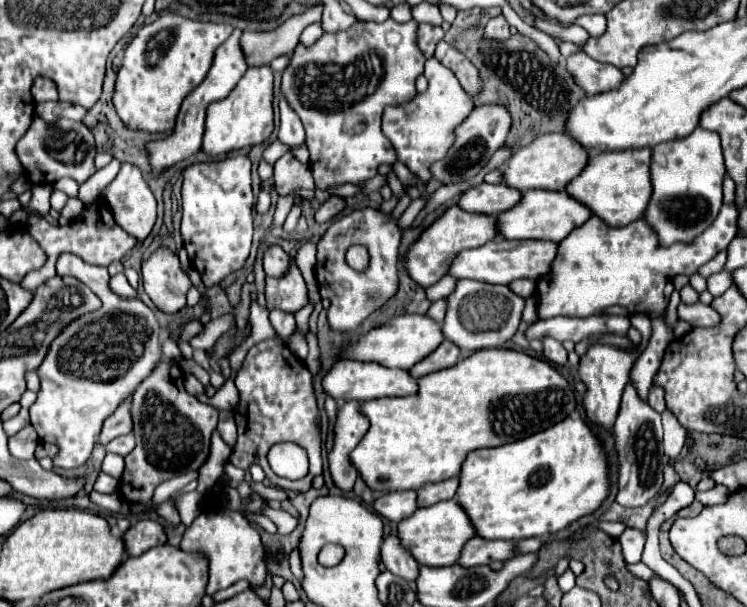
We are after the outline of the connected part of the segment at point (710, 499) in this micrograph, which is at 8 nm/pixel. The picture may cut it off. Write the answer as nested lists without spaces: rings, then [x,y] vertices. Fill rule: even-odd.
[[[715,485],[715,487],[709,489],[709,491],[697,493],[695,499],[701,501],[703,505],[719,505],[719,503],[725,503],[725,501],[729,499],[729,495],[731,495],[729,489],[725,489],[723,485]]]

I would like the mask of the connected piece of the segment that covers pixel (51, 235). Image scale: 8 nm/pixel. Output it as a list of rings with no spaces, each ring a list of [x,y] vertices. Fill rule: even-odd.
[[[97,201],[97,203],[87,205],[83,209],[83,213],[79,217],[75,217],[67,225],[51,225],[47,219],[35,215],[35,217],[31,217],[27,221],[27,227],[25,229],[43,247],[43,251],[47,253],[47,263],[39,271],[29,273],[21,281],[21,285],[25,289],[29,289],[29,291],[35,291],[41,283],[45,283],[47,279],[51,279],[55,275],[55,263],[57,263],[57,257],[61,253],[73,253],[73,255],[81,257],[83,261],[87,261],[89,265],[109,265],[113,261],[123,259],[139,243],[133,235],[129,235],[125,229],[121,229],[113,221],[113,215],[109,213],[109,207],[103,201]]]

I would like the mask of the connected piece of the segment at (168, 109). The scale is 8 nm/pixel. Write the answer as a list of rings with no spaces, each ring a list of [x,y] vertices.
[[[171,11],[161,13],[153,23],[139,29],[139,33],[125,49],[123,67],[117,73],[113,103],[131,129],[149,133],[173,131],[181,101],[205,79],[215,49],[231,35],[233,27],[199,23],[179,17]]]

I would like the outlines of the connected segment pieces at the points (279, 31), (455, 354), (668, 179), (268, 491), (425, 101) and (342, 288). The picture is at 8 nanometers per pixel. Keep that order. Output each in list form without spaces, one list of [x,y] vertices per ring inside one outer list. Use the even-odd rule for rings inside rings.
[[[311,5],[305,9],[305,13],[287,19],[275,31],[269,31],[269,33],[247,31],[247,33],[243,33],[239,39],[239,45],[243,49],[247,67],[269,65],[275,57],[291,55],[299,43],[301,31],[307,25],[321,21],[321,11],[323,11],[323,5]]]
[[[445,339],[435,353],[431,353],[429,357],[425,357],[425,361],[419,361],[413,369],[411,369],[411,375],[415,379],[419,377],[425,377],[429,373],[435,373],[435,371],[441,371],[441,369],[447,369],[447,367],[453,367],[461,357],[461,349],[457,349],[457,345],[453,345],[449,339]]]
[[[697,127],[689,137],[683,137],[681,141],[669,141],[669,145],[657,145],[657,149],[653,149],[653,197],[649,201],[645,221],[651,223],[663,245],[693,241],[693,237],[701,235],[713,223],[723,203],[723,175],[725,163],[721,141],[713,131]]]
[[[250,481],[249,485],[254,492],[259,493],[263,498],[267,500],[285,500],[287,499],[287,493],[285,490],[276,487],[269,487],[262,482]]]
[[[435,57],[425,61],[425,77],[429,81],[429,89],[417,95],[413,101],[387,107],[383,113],[383,133],[389,137],[397,151],[397,159],[405,163],[419,179],[429,181],[431,173],[429,167],[443,159],[449,145],[453,145],[453,131],[455,127],[465,121],[465,117],[473,111],[471,97],[463,91],[453,71],[441,65]]]
[[[371,207],[345,215],[327,229],[327,233],[317,243],[315,277],[319,283],[321,297],[327,297],[331,301],[331,307],[327,309],[327,321],[331,329],[343,331],[343,333],[355,331],[373,311],[381,309],[397,293],[399,243],[401,243],[401,231],[397,223],[389,221],[389,215]],[[351,245],[367,247],[371,259],[365,271],[353,271],[347,265],[345,253]]]

